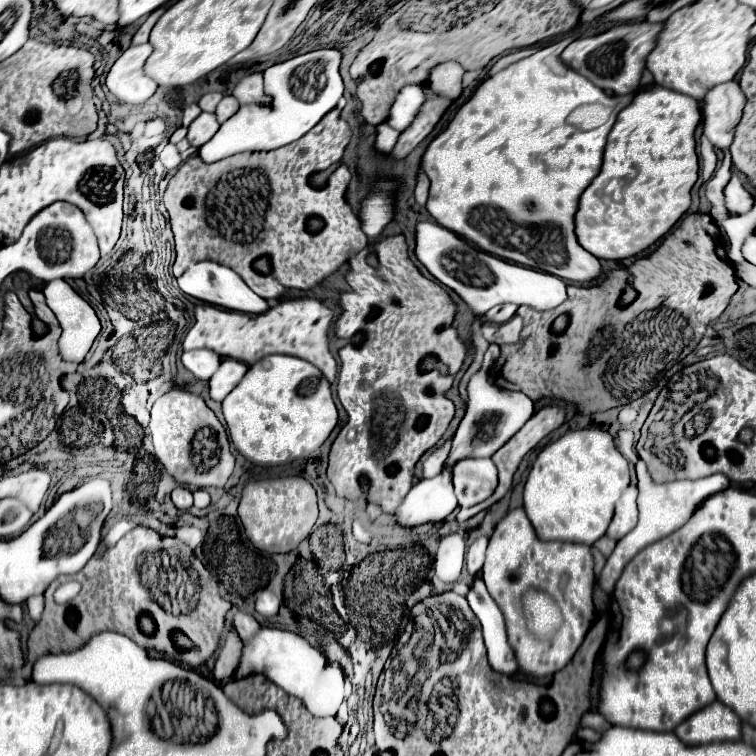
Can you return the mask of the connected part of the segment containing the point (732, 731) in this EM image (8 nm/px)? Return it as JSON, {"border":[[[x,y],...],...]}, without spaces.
{"border":[[[720,701],[696,711],[674,733],[686,745],[704,745],[716,741],[740,741],[742,727],[740,717]]]}

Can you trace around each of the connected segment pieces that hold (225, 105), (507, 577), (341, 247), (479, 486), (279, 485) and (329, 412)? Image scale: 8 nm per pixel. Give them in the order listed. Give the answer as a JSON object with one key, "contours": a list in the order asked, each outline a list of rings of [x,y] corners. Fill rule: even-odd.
{"contours":[[[[226,95],[220,103],[218,103],[218,109],[216,109],[216,117],[220,123],[224,123],[226,119],[230,119],[236,111],[240,109],[240,103],[232,97],[232,95]]],[[[522,507],[508,511],[506,517],[496,525],[486,551],[484,583],[504,615],[508,643],[514,649],[520,671],[534,677],[546,677],[564,669],[578,651],[578,647],[582,645],[588,629],[596,619],[594,599],[592,599],[596,577],[594,577],[594,559],[590,547],[568,541],[540,541]],[[528,587],[540,587],[548,591],[550,595],[554,595],[554,599],[562,609],[564,625],[548,645],[536,641],[526,629],[520,611],[520,595]]],[[[332,109],[300,141],[284,145],[282,149],[268,153],[238,153],[210,165],[198,155],[190,157],[170,179],[162,199],[170,213],[170,225],[176,241],[176,263],[172,267],[174,277],[180,277],[190,263],[210,259],[234,269],[256,295],[272,299],[280,297],[284,289],[312,289],[332,275],[344,261],[368,245],[368,239],[360,229],[360,221],[346,201],[350,171],[342,163],[342,155],[350,137],[352,133],[348,123],[340,119],[338,109]],[[318,173],[326,173],[326,181],[316,185]],[[260,257],[270,261],[270,273],[254,269],[254,261]]],[[[464,459],[454,465],[454,491],[460,507],[472,507],[488,499],[498,485],[492,459]]],[[[276,477],[250,481],[242,491],[238,517],[244,525],[248,541],[256,549],[268,553],[290,553],[310,535],[318,519],[316,491],[304,477]]],[[[268,355],[254,363],[222,401],[234,447],[254,465],[286,465],[316,451],[338,423],[330,383],[318,367],[292,355]]]]}

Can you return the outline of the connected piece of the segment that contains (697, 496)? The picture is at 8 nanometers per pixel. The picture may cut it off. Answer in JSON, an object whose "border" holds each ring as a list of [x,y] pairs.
{"border":[[[640,459],[636,463],[636,473],[638,473],[638,489],[640,489],[640,495],[638,495],[638,511],[640,511],[640,519],[638,519],[638,525],[626,535],[622,537],[618,543],[616,543],[616,549],[612,551],[612,555],[608,557],[606,561],[606,567],[602,569],[600,573],[600,579],[598,579],[598,585],[602,587],[602,591],[606,593],[612,593],[614,591],[614,585],[618,581],[618,577],[622,575],[622,569],[632,561],[632,557],[636,553],[640,553],[644,547],[652,545],[654,541],[670,535],[672,531],[680,529],[688,519],[690,515],[696,511],[696,507],[710,495],[718,493],[718,491],[724,491],[730,483],[728,483],[728,477],[726,475],[710,475],[710,477],[704,477],[704,479],[682,479],[682,481],[672,481],[672,483],[654,483],[646,471],[646,465],[644,461]]]}

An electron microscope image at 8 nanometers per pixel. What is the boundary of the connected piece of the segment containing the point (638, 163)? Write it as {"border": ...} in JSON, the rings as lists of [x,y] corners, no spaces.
{"border":[[[660,85],[642,89],[632,103],[618,113],[618,119],[608,135],[602,171],[582,193],[576,213],[578,243],[584,245],[586,251],[598,259],[632,257],[656,243],[684,215],[684,211],[688,211],[690,189],[698,179],[698,157],[694,143],[694,129],[698,121],[700,105],[692,97]]]}

